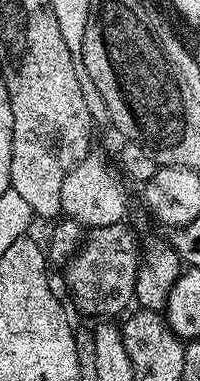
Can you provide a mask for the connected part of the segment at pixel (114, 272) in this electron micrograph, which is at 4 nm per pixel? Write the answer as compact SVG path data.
M120 223L89 229L77 252L64 265L66 288L75 306L86 316L118 318L131 307L140 263L140 240L138 244L133 230L126 227Z

